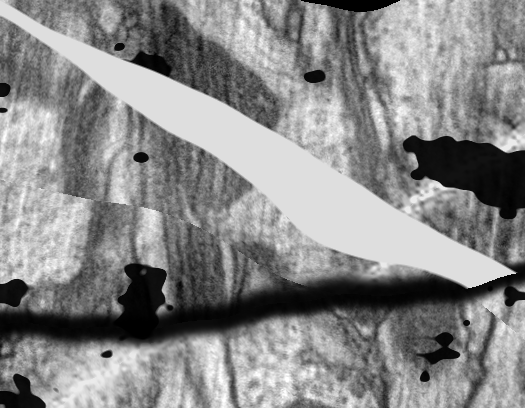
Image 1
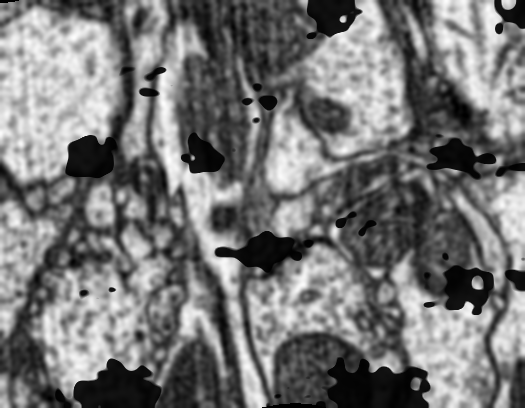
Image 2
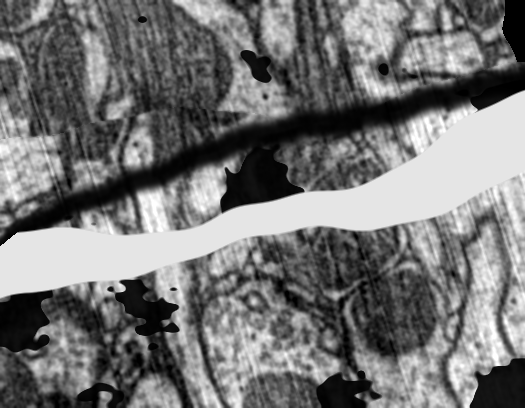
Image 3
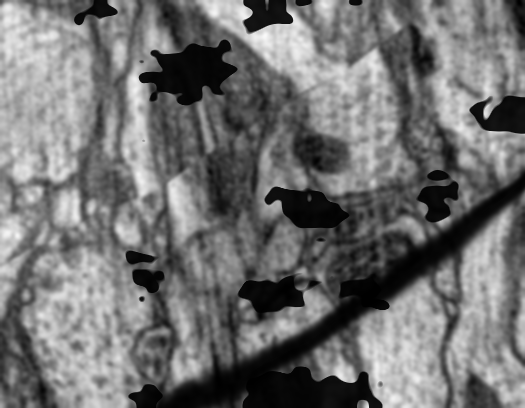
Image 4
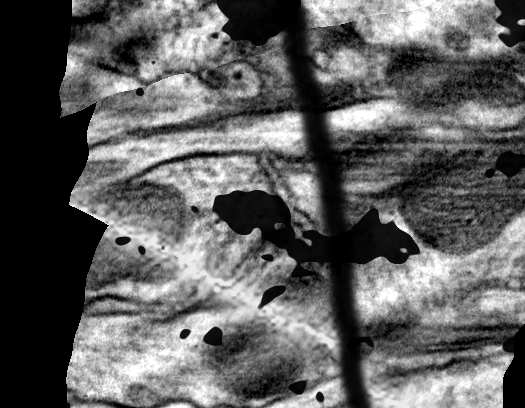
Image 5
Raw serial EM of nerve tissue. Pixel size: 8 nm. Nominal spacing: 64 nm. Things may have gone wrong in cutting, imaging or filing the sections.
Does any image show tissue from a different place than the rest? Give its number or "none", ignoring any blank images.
none

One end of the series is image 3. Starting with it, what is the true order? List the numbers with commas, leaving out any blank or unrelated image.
3, 5, 1, 2, 4

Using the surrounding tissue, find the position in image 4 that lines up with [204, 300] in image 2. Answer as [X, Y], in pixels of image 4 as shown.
[195, 347]

